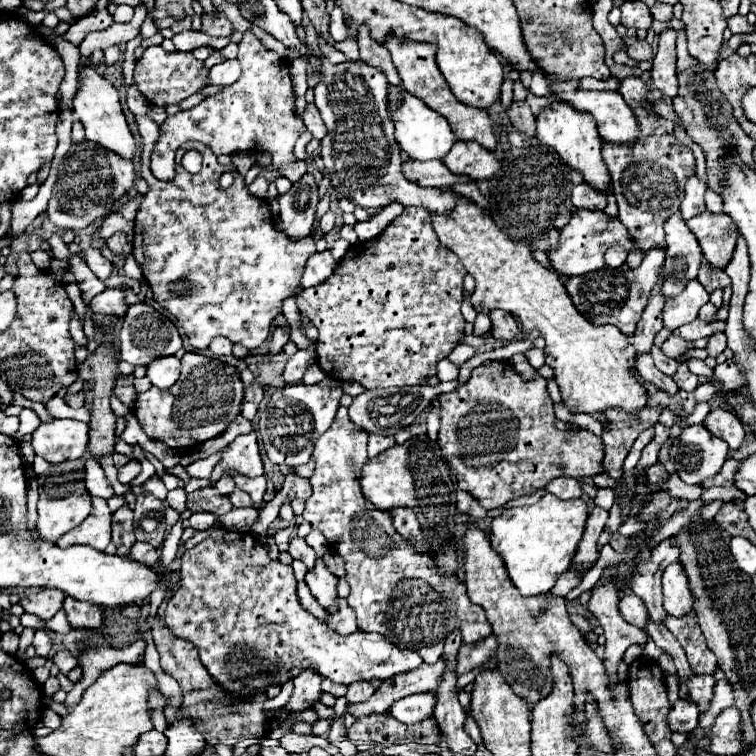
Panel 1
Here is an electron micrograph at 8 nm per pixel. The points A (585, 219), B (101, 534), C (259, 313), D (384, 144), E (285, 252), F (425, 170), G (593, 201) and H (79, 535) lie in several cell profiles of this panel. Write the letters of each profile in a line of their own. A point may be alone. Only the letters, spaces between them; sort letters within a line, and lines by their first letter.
A
B H
C E
D
F
G

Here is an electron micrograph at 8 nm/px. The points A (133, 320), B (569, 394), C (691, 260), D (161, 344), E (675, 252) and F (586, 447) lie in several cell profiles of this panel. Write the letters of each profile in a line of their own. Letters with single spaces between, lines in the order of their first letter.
A D
B
C E
F

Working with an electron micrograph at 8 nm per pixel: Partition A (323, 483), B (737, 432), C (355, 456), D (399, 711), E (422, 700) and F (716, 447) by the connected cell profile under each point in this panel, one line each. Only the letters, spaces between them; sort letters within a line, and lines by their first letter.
A C
B
D E
F

